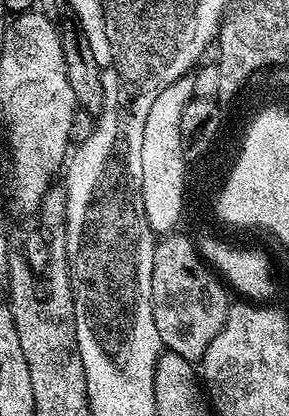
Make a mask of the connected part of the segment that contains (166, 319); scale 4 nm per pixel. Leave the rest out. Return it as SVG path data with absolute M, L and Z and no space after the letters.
M181 231L171 232L156 242L155 263L151 267L151 311L155 315L155 331L159 331L166 350L177 352L192 363L200 362L229 314L231 298L225 291L221 277L202 260L196 244Z

